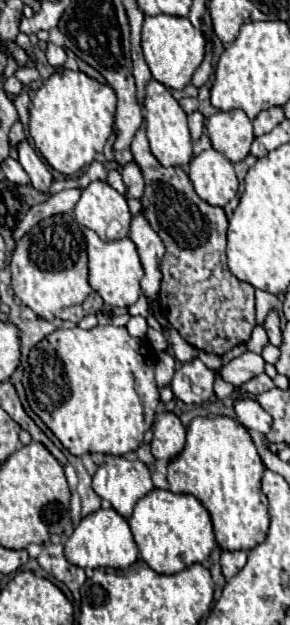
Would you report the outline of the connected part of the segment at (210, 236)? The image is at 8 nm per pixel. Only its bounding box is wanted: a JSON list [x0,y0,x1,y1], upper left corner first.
[132,127,256,355]

